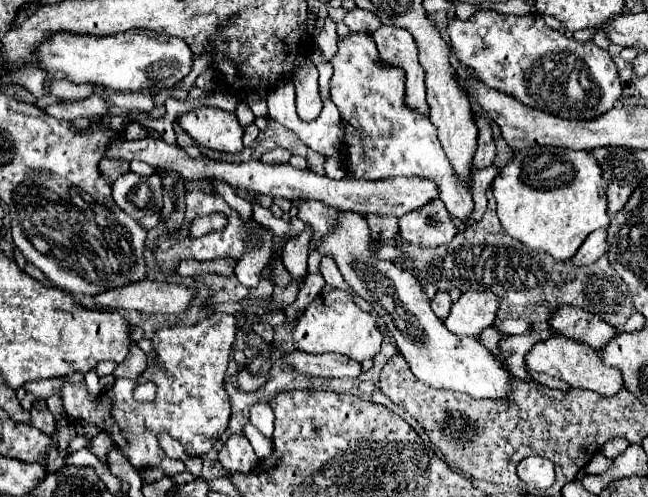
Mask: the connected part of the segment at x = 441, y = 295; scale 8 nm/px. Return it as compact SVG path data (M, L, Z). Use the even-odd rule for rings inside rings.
M438 291L436 297L432 299L432 311L434 311L438 317L442 317L442 319L448 317L450 305L452 305L452 299L450 299L450 295L448 295L446 291Z

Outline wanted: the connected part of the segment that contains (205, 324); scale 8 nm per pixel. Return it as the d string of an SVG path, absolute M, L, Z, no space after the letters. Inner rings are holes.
M214 313L192 327L160 329L152 339L154 351L158 353L158 363L150 359L146 373L136 381L116 379L114 387L104 391L96 401L88 395L86 385L64 383L62 401L66 413L74 421L90 421L100 425L102 431L110 431L116 447L122 449L134 469L162 467L166 475L182 473L184 463L170 459L162 451L156 435L160 431L168 431L184 447L192 445L192 455L204 455L216 445L230 421L230 401L228 393L224 391L224 373L228 367L234 333L236 317L226 313ZM146 381L152 381L158 387L156 399L148 403L134 401L134 387Z

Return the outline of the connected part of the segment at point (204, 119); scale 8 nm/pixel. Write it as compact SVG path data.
M198 107L182 115L178 123L202 147L226 153L242 151L244 131L234 113L216 107Z

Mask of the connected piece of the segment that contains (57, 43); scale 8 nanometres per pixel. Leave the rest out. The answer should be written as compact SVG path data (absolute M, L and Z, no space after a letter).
M128 29L120 35L70 35L56 33L38 45L40 67L50 75L64 71L66 79L74 83L102 85L112 91L142 91L142 89L170 89L180 83L192 69L194 53L186 41L170 35L156 35L146 29Z

